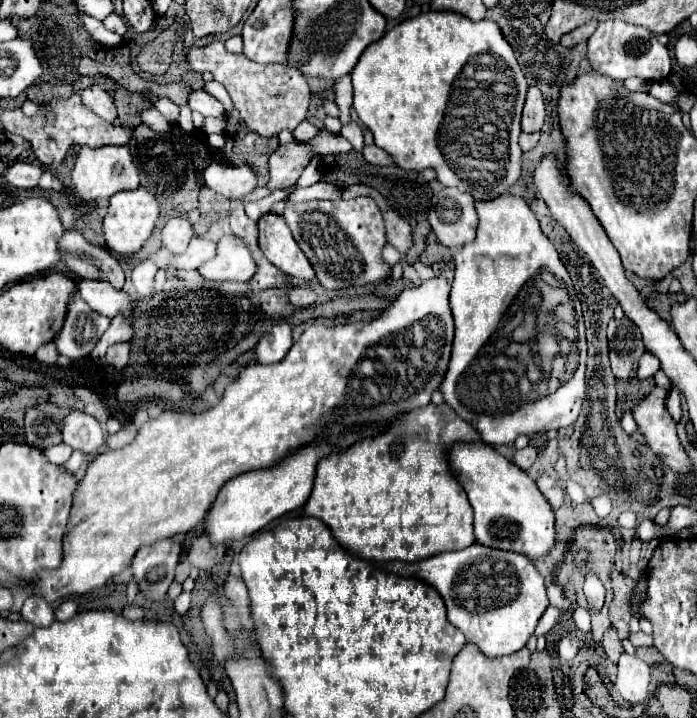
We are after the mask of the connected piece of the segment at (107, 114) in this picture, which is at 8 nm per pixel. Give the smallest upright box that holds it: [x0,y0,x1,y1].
[80,86,116,122]

